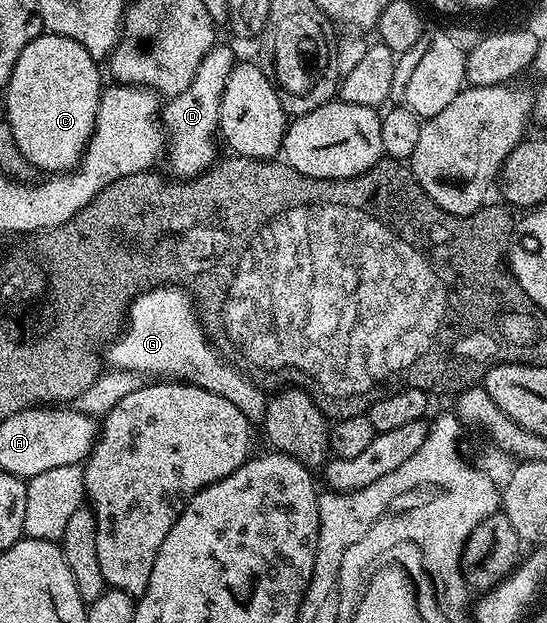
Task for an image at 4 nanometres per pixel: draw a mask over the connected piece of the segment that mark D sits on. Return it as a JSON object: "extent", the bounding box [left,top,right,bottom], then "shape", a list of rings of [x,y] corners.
{"extent":[160,43,236,178],"shape":[[[215,43],[213,50],[200,62],[196,70],[196,78],[180,94],[169,97],[160,112],[160,120],[164,125],[168,143],[164,148],[164,164],[170,167],[169,175],[174,178],[193,178],[207,172],[211,164],[219,159],[220,133],[220,98],[224,94],[224,86],[228,86],[228,74],[232,74],[236,57],[228,45]]]}

